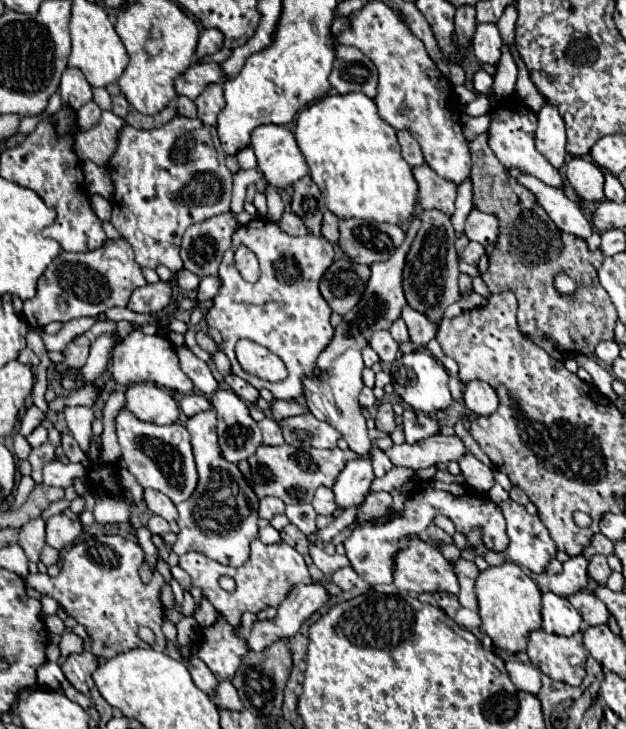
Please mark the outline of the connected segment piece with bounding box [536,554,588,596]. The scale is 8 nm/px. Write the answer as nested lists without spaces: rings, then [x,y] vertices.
[[[580,554],[580,556],[572,556],[568,558],[568,562],[564,562],[564,570],[560,574],[540,574],[536,576],[536,584],[540,586],[542,592],[546,592],[546,588],[558,596],[566,596],[566,594],[574,594],[586,588],[588,584],[588,574],[586,574],[586,566],[588,560]]]

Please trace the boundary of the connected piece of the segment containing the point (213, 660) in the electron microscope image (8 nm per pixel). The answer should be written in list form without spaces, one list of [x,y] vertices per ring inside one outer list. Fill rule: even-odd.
[[[220,616],[220,620],[218,620],[214,626],[206,628],[206,630],[202,632],[202,636],[200,636],[202,646],[200,646],[200,650],[198,650],[198,658],[202,658],[202,662],[212,670],[212,674],[214,674],[218,680],[230,680],[230,678],[234,676],[236,668],[240,666],[240,658],[248,652],[246,642],[240,640],[240,638],[236,638],[236,636],[232,634],[232,630],[234,630],[234,628]]]

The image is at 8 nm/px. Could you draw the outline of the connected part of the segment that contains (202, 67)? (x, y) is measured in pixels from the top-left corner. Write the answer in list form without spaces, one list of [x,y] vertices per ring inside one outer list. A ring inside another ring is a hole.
[[[212,62],[212,64],[194,64],[194,66],[186,68],[174,80],[174,88],[176,88],[176,94],[182,94],[182,96],[188,96],[188,98],[196,100],[206,84],[220,82],[222,78],[224,78],[224,74],[222,74],[222,70],[216,62]]]

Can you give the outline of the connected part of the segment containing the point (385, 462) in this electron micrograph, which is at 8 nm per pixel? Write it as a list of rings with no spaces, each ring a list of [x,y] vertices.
[[[372,448],[374,452],[372,452],[372,466],[374,466],[374,474],[378,476],[378,478],[382,478],[386,472],[390,472],[392,470],[392,462],[388,460],[388,456],[382,452],[382,450],[378,450],[378,448]]]

